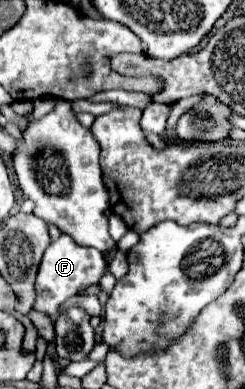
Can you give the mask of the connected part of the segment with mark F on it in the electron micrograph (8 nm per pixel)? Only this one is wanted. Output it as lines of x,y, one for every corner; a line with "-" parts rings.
62,232
60,238
52,240
44,252
40,272
36,278
36,292
38,292
36,310
56,318
60,314
60,310
58,310
60,302
64,302
70,296
76,296
78,290
82,290
86,286
98,284
102,274
104,274
104,254
98,252
96,248
86,248
86,246
76,244
72,240
72,236

